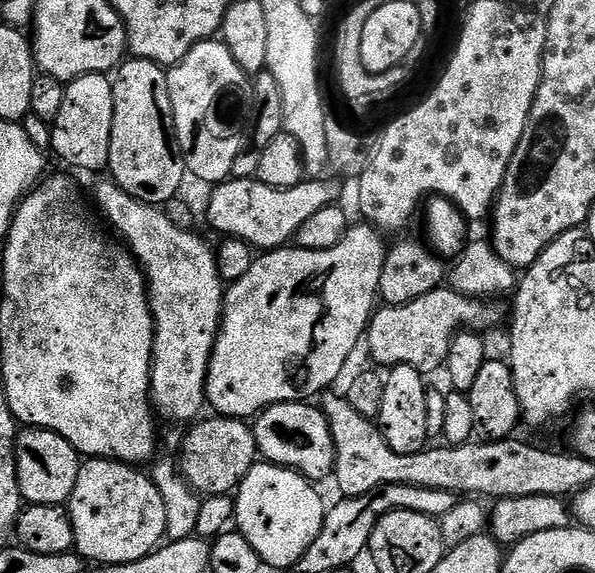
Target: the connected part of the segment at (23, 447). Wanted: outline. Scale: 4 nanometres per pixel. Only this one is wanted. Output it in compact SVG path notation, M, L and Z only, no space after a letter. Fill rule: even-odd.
M41 427L19 430L16 441L16 465L23 500L30 505L53 507L65 504L69 500L72 489L76 489L76 477L82 468L78 450L55 431L47 431Z

